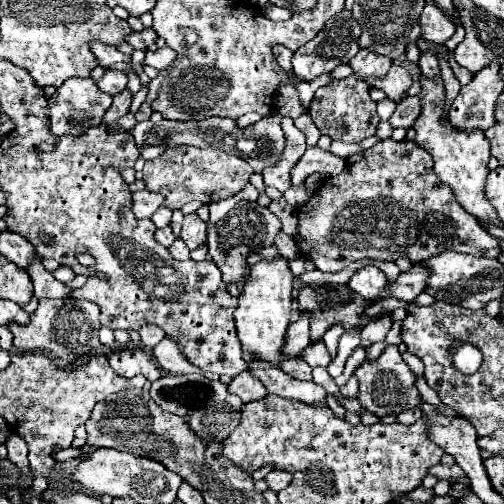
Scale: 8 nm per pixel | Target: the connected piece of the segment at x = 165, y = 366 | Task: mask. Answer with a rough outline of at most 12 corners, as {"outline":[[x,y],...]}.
{"outline":[[164,338],[152,352],[164,374],[201,373]]}

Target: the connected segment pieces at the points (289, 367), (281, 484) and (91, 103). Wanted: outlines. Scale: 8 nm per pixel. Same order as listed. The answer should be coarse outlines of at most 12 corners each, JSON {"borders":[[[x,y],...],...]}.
{"borders":[[[290,358],[280,366],[286,374],[300,380],[312,380],[312,368]],[[280,470],[264,478],[268,488],[280,492],[290,484],[292,476]],[[70,78],[48,98],[50,134],[82,136],[112,96]]]}

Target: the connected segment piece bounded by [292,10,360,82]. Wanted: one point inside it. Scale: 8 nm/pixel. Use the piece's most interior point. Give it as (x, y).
(335, 44)

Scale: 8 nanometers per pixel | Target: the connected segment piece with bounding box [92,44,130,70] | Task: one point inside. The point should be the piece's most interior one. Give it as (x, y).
(107, 55)

